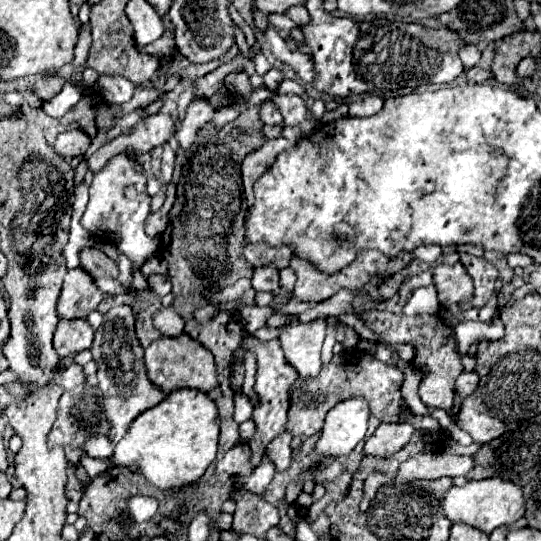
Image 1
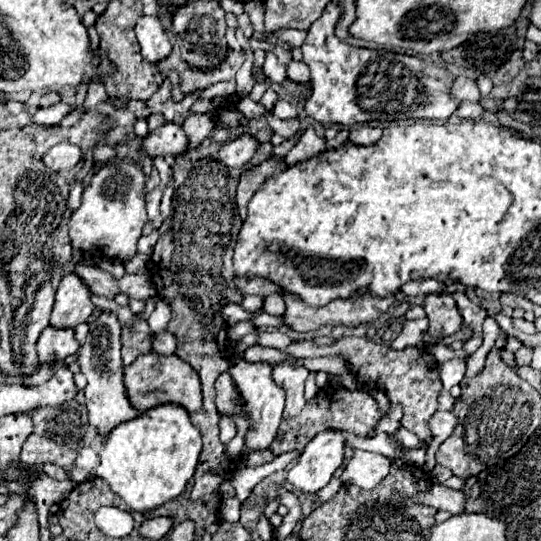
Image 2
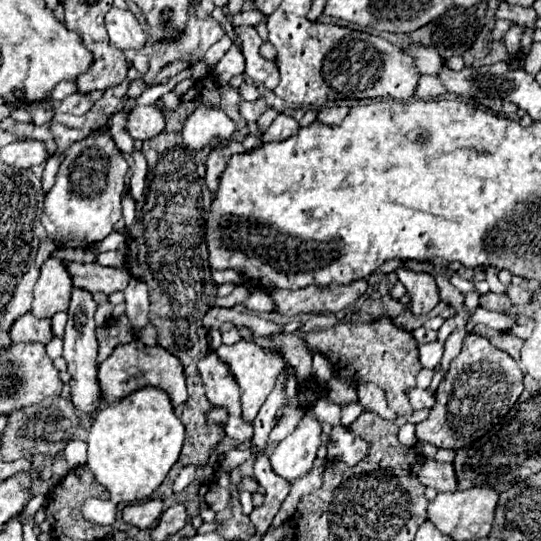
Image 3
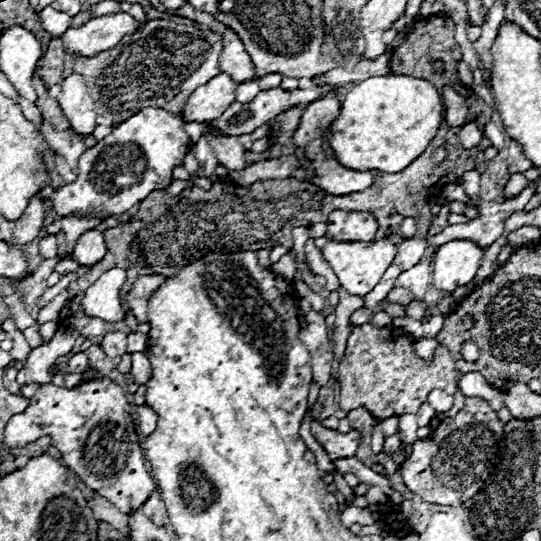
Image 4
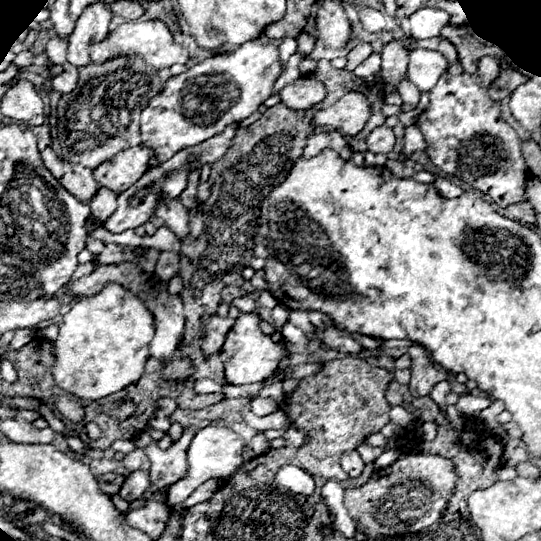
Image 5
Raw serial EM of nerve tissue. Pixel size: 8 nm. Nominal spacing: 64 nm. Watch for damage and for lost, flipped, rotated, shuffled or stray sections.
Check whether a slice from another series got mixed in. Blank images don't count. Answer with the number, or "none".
none

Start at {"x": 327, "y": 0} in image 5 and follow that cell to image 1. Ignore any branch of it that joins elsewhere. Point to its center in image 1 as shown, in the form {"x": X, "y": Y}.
{"x": 148, "y": 26}

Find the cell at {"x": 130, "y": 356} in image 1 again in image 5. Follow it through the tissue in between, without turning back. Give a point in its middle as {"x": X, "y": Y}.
{"x": 137, "y": 206}

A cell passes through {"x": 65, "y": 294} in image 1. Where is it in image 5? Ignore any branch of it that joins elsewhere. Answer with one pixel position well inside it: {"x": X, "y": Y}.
{"x": 116, "y": 174}

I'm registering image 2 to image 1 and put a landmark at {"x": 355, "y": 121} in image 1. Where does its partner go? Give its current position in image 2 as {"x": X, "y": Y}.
{"x": 353, "y": 151}

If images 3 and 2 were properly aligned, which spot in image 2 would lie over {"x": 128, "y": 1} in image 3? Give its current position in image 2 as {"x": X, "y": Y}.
{"x": 162, "y": 12}

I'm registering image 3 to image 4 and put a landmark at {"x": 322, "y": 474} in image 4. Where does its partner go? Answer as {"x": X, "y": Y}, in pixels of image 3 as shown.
{"x": 445, "y": 260}

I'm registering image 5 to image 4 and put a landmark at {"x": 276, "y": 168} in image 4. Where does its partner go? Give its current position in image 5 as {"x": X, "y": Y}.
{"x": 170, "y": 252}

